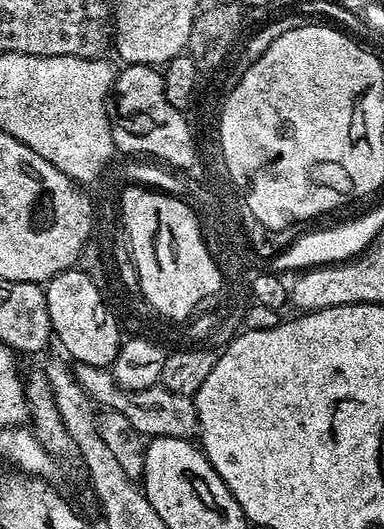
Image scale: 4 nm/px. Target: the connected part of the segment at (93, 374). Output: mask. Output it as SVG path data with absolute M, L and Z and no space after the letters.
M76 363L74 374L78 385L92 398L93 403L109 411L120 411L134 425L134 429L149 440L162 437L191 440L197 434L196 405L191 395L179 395L162 385L141 391L125 391L116 384L116 378L107 367Z

